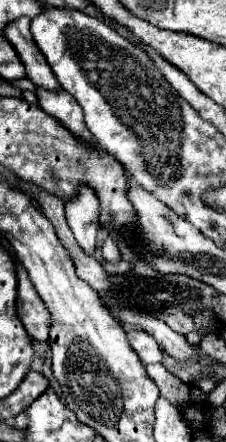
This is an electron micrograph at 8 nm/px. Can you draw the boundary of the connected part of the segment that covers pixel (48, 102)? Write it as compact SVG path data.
M38 88L36 94L38 94L38 100L40 100L38 104L44 112L48 112L56 120L60 120L78 138L92 142L92 136L88 136L88 132L84 132L82 108L76 104L76 100L72 100L72 96L68 96L64 90L56 94L56 92L48 92L44 88Z

